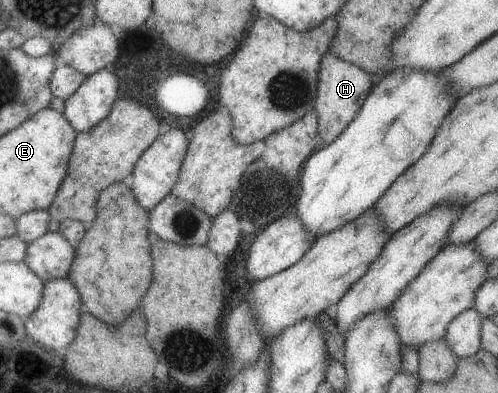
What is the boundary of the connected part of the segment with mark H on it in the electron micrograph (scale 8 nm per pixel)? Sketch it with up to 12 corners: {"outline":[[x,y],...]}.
{"outline":[[324,53],[315,109],[324,145],[356,118],[373,85]]}

